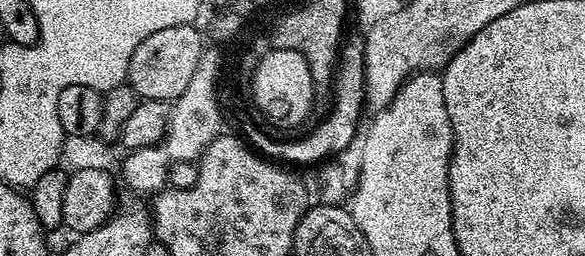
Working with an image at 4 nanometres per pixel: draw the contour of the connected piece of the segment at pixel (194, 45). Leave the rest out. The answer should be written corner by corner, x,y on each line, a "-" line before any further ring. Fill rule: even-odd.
190,23
179,27
163,27
163,31
155,31
155,35
147,35
135,47
135,55
131,55
127,84
137,93
138,98
146,101
164,101
172,103
195,75
195,66
199,64
203,48
203,33
196,24

